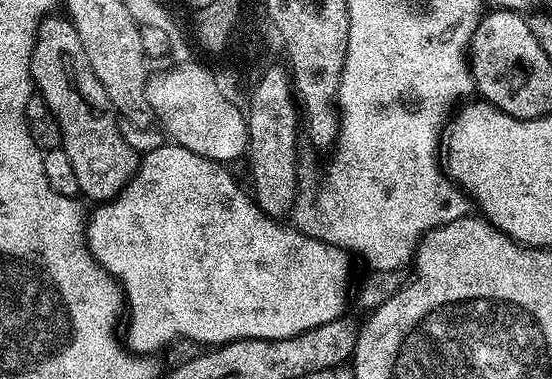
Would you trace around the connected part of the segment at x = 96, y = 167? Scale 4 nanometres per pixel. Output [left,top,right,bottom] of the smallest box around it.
[30,16,139,204]

